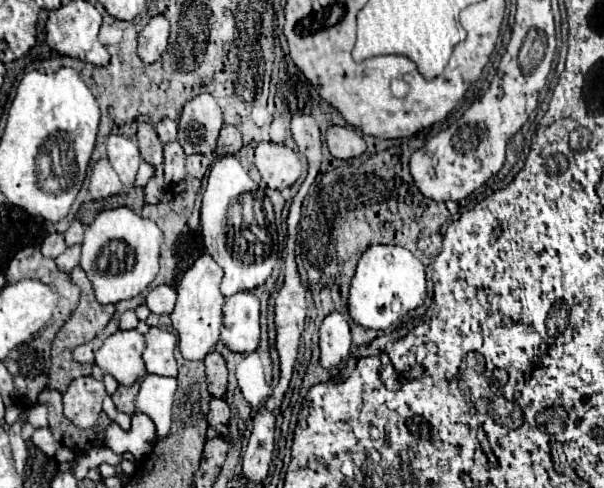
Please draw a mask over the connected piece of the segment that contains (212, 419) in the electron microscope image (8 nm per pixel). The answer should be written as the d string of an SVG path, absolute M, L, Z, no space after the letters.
M212 399L210 401L210 411L208 411L208 425L210 427L218 427L218 425L226 425L230 417L230 409L226 405L224 399Z

